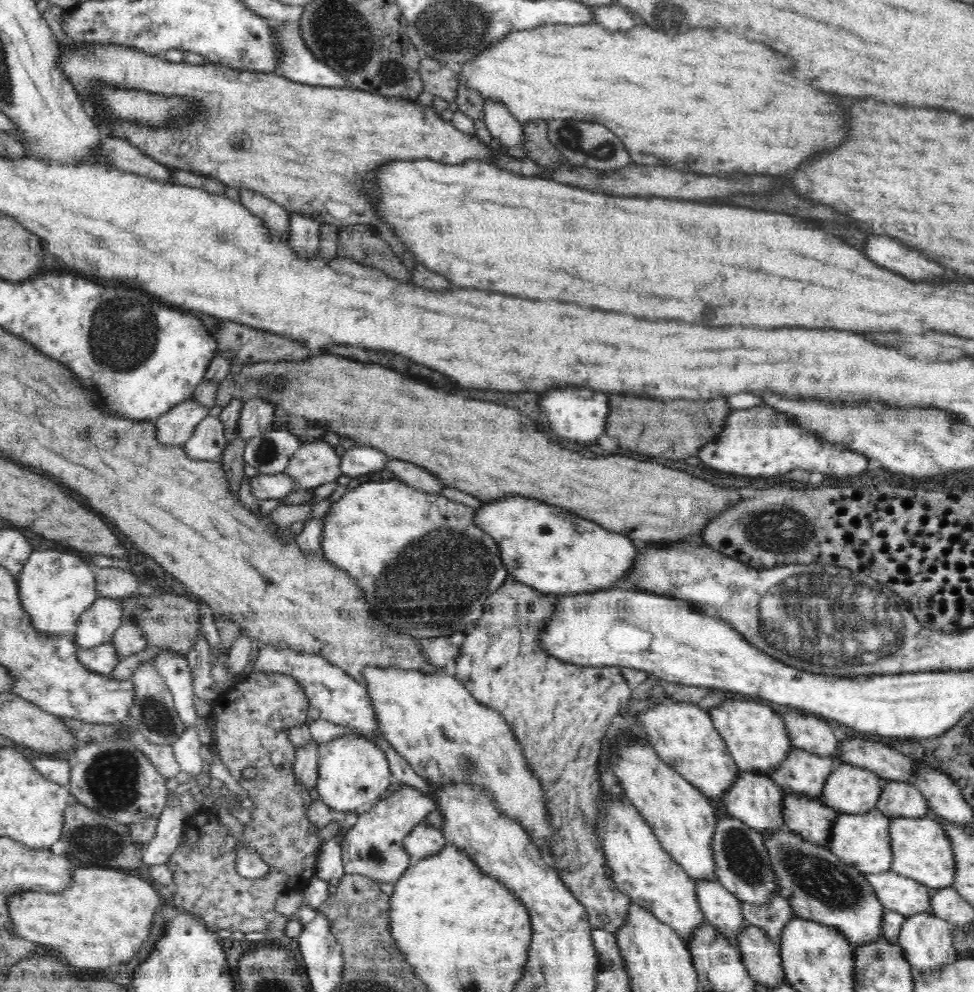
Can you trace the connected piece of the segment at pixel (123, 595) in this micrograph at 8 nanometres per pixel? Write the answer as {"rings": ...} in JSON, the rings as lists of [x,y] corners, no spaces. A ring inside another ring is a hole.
{"rings":[[[100,567],[96,569],[97,592],[101,597],[127,599],[146,595],[140,593],[140,582],[124,569]]]}

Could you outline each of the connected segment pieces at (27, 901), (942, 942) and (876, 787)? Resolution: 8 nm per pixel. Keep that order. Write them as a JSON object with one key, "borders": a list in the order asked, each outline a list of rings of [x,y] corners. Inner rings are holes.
{"borders":[[[[74,867],[72,886],[60,894],[28,891],[7,898],[13,934],[56,946],[78,968],[108,968],[128,962],[150,934],[159,893],[151,879],[143,880],[118,869]]],[[[921,912],[905,917],[900,927],[897,943],[904,950],[904,956],[911,964],[911,969],[914,973],[937,971],[946,963],[953,963],[958,958],[953,948],[952,924],[942,918],[938,918],[932,912]]],[[[836,763],[824,784],[822,801],[838,814],[864,814],[877,808],[880,786],[880,778],[874,772]]]]}

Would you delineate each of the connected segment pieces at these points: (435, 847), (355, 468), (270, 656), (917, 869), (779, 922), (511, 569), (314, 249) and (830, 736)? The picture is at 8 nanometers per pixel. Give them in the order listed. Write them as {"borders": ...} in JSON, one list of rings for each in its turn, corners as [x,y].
{"borders":[[[[426,820],[414,827],[408,836],[404,838],[403,845],[412,861],[428,858],[432,854],[438,854],[448,844],[442,831],[426,825]]],[[[355,445],[341,456],[340,470],[346,476],[354,478],[384,469],[389,460],[390,458],[374,448]]],[[[274,645],[258,647],[253,671],[285,674],[293,678],[306,693],[309,706],[314,706],[321,712],[320,719],[356,729],[356,734],[369,738],[370,741],[372,735],[383,736],[377,725],[377,718],[365,684],[358,683],[356,679],[350,677],[340,667],[326,661],[320,654],[302,653],[302,651],[274,647]]],[[[891,818],[889,837],[893,852],[891,870],[912,878],[931,890],[950,888],[956,878],[952,845],[938,818]]],[[[774,895],[761,905],[741,901],[741,911],[746,924],[764,929],[768,938],[778,944],[784,927],[794,917],[789,902],[782,895]]],[[[522,495],[483,502],[473,521],[496,541],[509,574],[541,593],[573,595],[624,586],[624,574],[636,558],[636,550],[626,536],[608,532],[562,507]]],[[[289,213],[290,226],[288,242],[292,251],[302,258],[312,258],[318,254],[321,225],[313,217]]],[[[786,711],[783,723],[792,746],[826,758],[838,758],[840,742],[823,718],[805,712]]]]}

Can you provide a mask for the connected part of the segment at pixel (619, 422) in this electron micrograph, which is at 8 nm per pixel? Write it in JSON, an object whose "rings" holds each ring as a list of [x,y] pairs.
{"rings":[[[610,394],[610,416],[606,422],[606,434],[616,438],[624,450],[640,450],[640,454],[656,454],[656,458],[684,458],[684,454],[696,454],[704,442],[715,440],[716,434],[724,430],[724,422],[730,414],[728,402],[718,400],[694,400],[676,398],[676,402],[662,402],[650,398],[634,398]]]}

